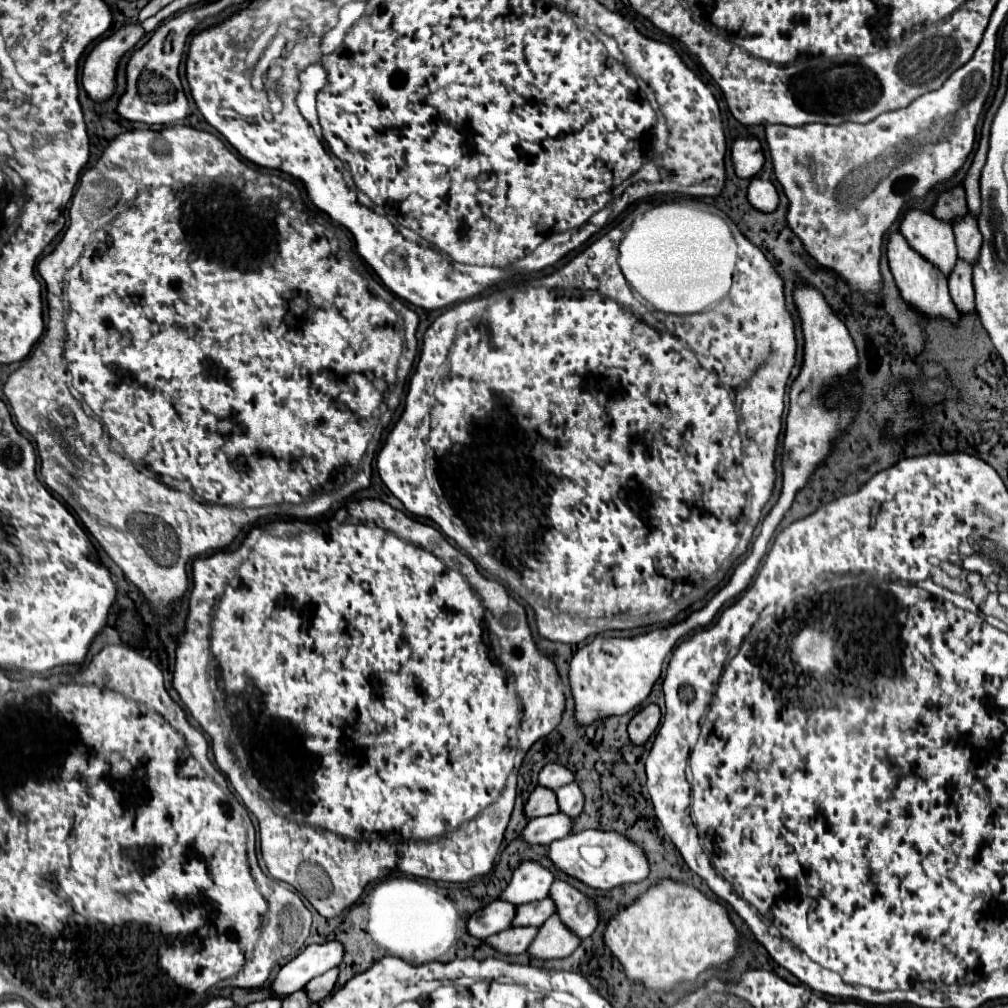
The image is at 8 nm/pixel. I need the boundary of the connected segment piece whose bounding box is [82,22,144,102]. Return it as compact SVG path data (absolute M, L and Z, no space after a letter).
M140 22L124 24L112 36L100 40L92 48L82 68L82 86L92 100L102 102L114 94L118 62L128 50L134 48L134 44L142 36L144 36L144 30Z

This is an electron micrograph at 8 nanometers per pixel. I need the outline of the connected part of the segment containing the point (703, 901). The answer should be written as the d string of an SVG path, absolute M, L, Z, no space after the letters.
M672 880L658 882L634 904L620 910L618 916L610 918L606 924L604 942L622 962L630 980L642 980L646 988L662 992L670 992L676 984L690 986L688 982L694 982L696 976L706 968L726 968L728 960L732 960L732 956L738 952L738 932L730 922L726 908L708 900L700 890L686 884L676 884Z

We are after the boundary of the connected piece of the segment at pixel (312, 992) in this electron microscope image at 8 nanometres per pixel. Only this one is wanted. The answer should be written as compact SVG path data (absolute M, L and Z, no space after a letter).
M332 968L332 970L324 972L322 976L312 978L312 980L306 984L306 992L308 992L310 1000L312 1000L312 1002L322 1002L322 1000L326 1000L326 998L332 994L332 990L334 990L336 980L338 980L338 968Z

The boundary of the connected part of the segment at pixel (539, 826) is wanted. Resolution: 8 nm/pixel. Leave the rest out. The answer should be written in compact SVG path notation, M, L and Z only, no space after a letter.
M556 812L550 816L532 818L524 828L522 836L530 844L550 844L554 840L566 838L572 832L572 826L574 826L574 820L568 814Z

